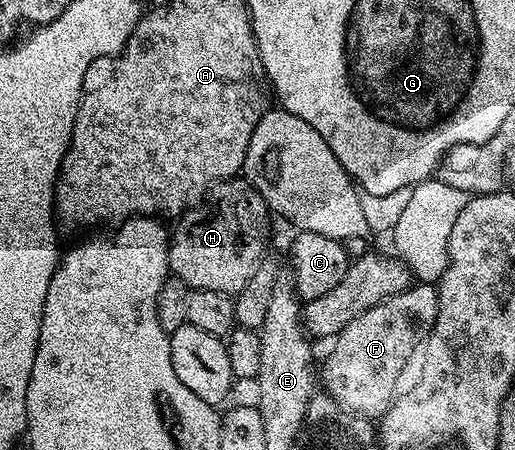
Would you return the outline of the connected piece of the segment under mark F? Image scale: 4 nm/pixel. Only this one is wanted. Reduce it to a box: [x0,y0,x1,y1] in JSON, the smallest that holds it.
[322,284,436,420]

